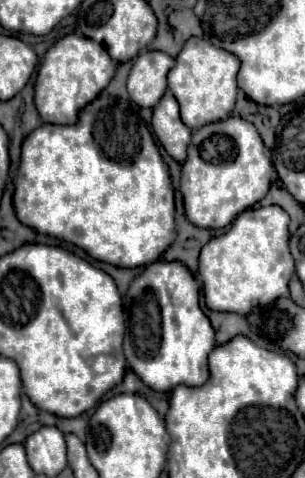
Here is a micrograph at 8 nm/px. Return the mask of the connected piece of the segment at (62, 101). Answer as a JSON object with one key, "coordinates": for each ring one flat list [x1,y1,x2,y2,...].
{"coordinates":[[70,33,62,37,46,51,44,61,36,75,34,103,40,117,46,123,74,125,80,109,84,109,84,105,96,99,98,93,110,83,116,67,118,63,108,57,106,49,100,43,78,33]]}

